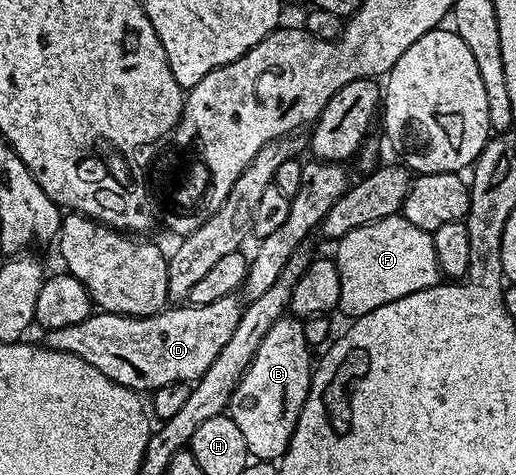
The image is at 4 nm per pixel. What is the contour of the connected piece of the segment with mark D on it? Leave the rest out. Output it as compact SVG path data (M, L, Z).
M231 295L224 299L216 299L216 303L204 303L192 305L189 303L179 304L177 307L167 307L161 313L148 315L147 317L125 317L119 313L91 312L80 323L72 323L72 327L56 327L45 330L45 348L64 351L68 355L76 355L84 359L96 371L108 375L112 383L120 383L124 387L135 391L153 391L160 387L168 387L172 383L197 382L199 377L212 367L212 359L224 351L224 343L236 331L236 327L242 318L244 301L241 296Z

